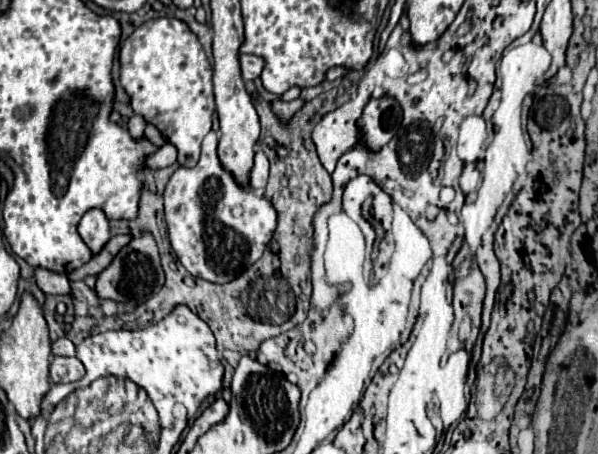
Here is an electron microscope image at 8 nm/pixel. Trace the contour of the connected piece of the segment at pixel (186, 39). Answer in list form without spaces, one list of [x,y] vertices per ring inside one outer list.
[[[158,17],[142,23],[120,47],[120,83],[130,97],[130,105],[136,115],[142,115],[146,123],[152,123],[162,137],[166,137],[178,149],[178,163],[190,167],[198,163],[200,143],[212,129],[214,95],[212,95],[212,65],[190,27],[180,19]]]

